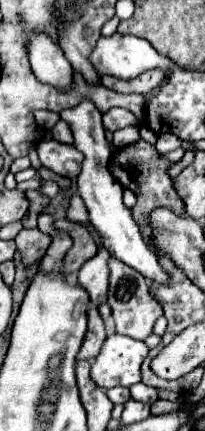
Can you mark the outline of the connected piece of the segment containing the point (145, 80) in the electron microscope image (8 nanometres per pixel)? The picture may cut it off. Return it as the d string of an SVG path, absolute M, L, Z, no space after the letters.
M146 71L142 75L138 75L136 79L116 79L110 75L102 75L102 85L108 89L114 89L118 93L140 93L146 95L152 89L156 89L160 83L164 81L164 73L162 71Z

